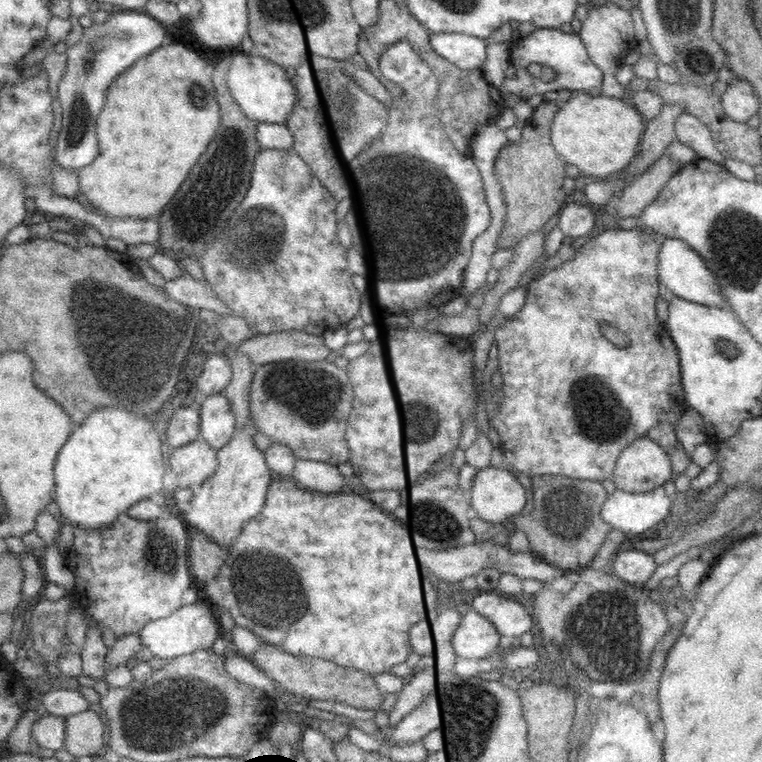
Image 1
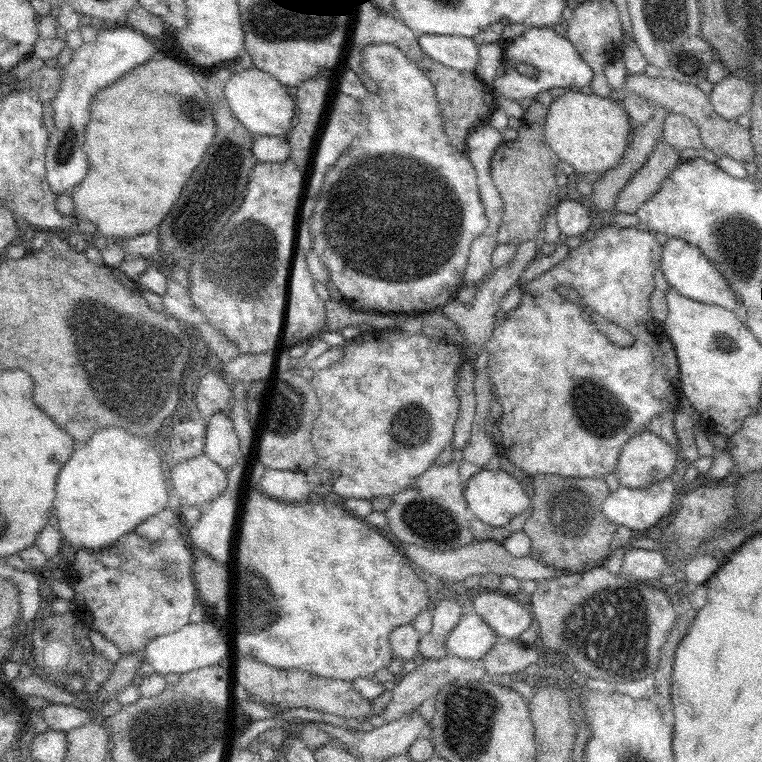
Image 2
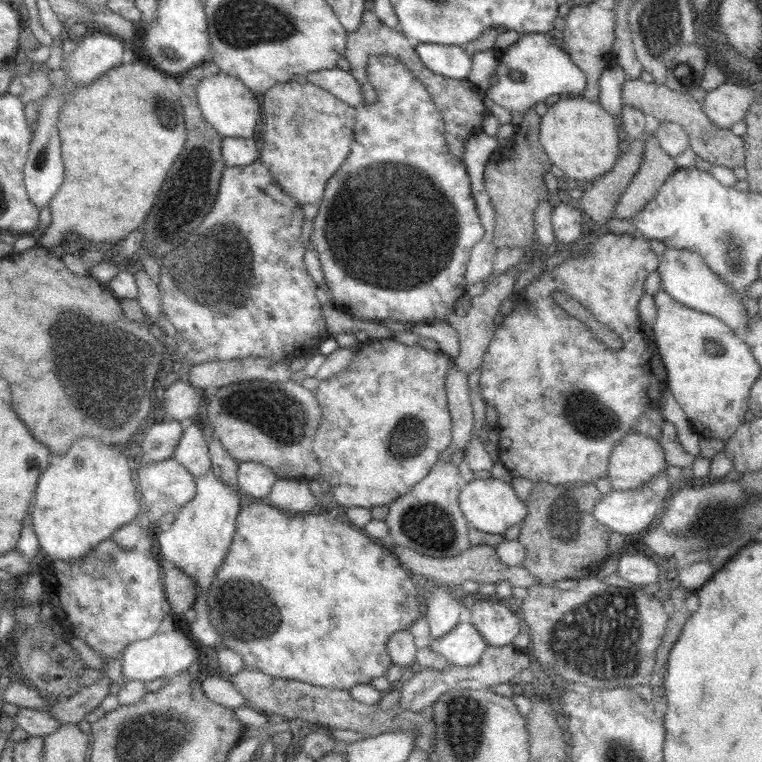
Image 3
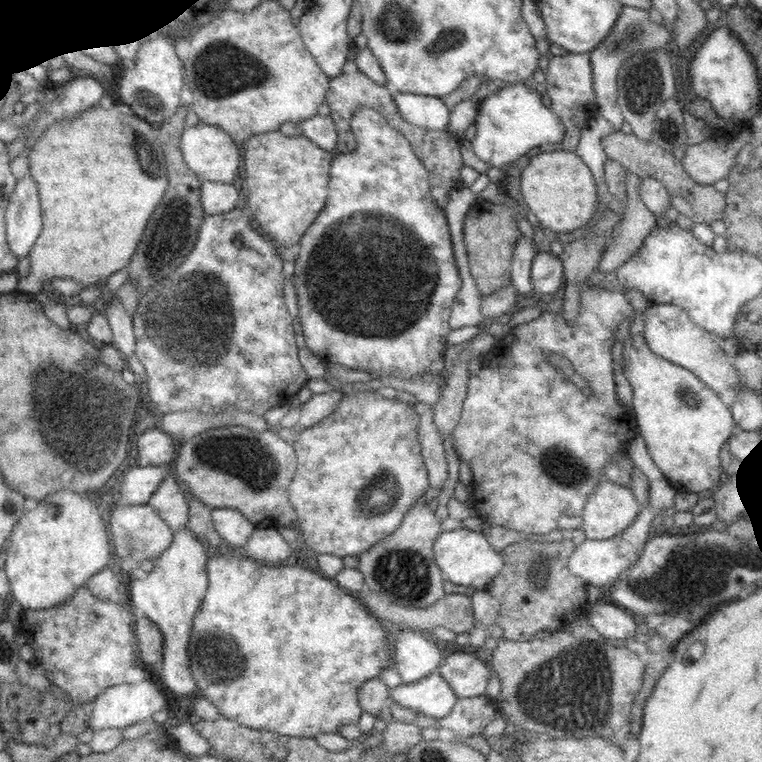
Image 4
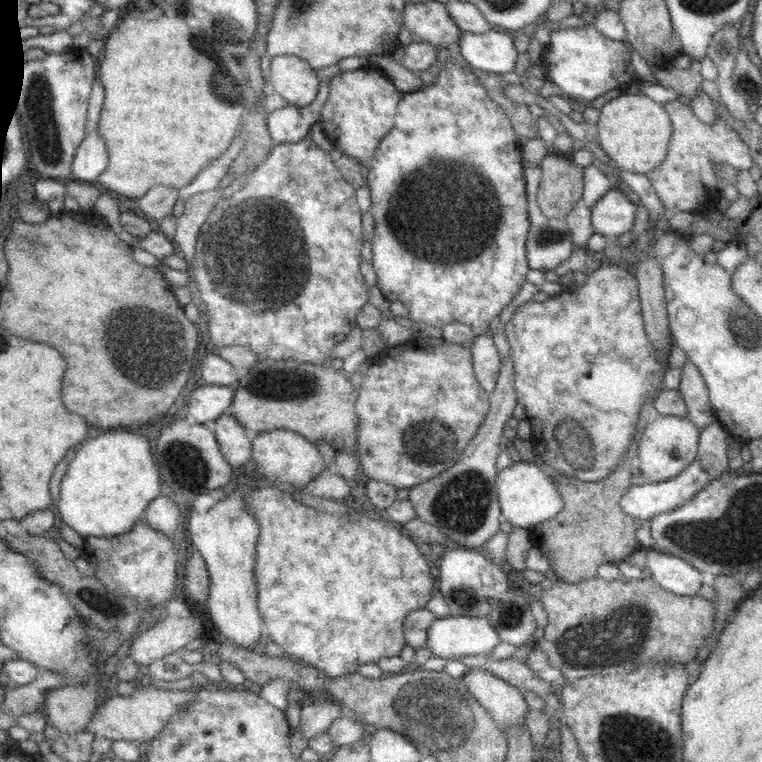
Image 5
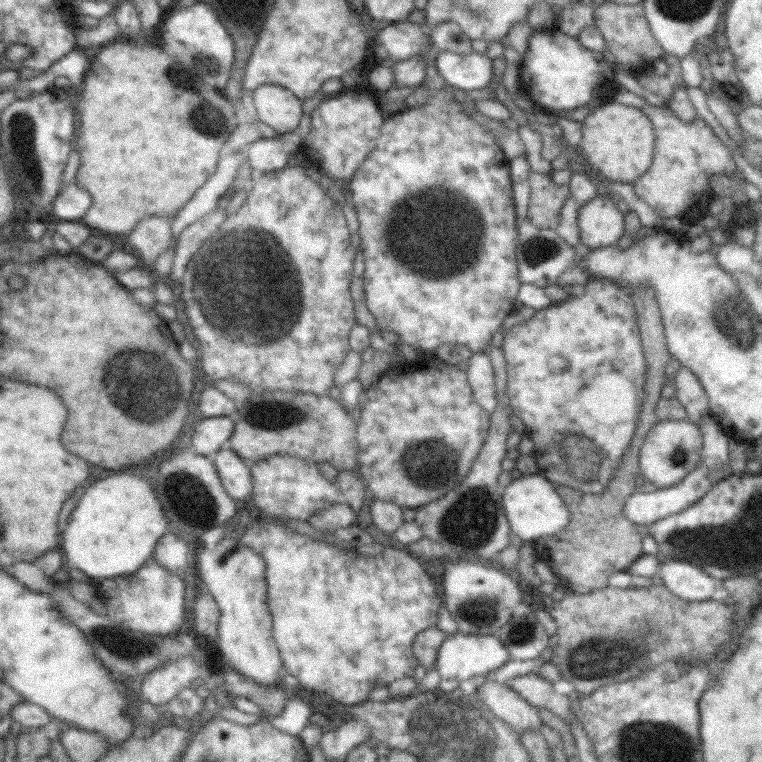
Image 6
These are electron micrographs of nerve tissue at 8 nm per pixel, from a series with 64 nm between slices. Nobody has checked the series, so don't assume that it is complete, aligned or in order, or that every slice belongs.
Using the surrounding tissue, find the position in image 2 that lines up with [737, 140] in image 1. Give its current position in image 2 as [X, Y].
[728, 137]

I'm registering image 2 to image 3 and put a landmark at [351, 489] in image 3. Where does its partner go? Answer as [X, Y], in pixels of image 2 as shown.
[348, 480]

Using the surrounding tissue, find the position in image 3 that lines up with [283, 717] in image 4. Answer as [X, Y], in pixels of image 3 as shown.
[310, 669]

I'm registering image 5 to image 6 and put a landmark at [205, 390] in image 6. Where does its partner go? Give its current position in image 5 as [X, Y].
[206, 357]

